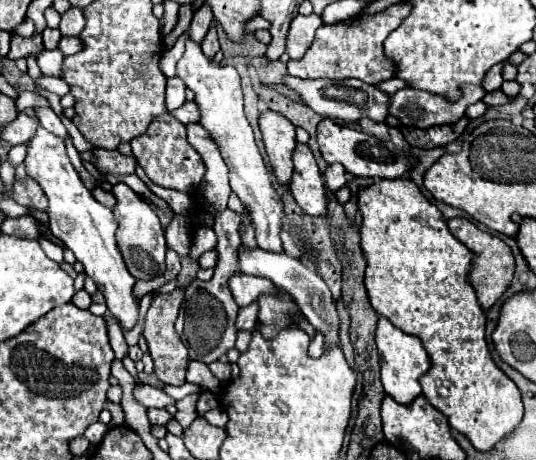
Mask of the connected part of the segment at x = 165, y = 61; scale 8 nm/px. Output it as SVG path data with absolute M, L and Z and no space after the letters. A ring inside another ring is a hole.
M183 33L183 35L177 39L177 43L161 55L159 67L161 67L161 71L163 71L163 75L165 75L167 79L171 79L171 77L177 75L177 61L179 61L181 55L183 55L183 37L187 37L187 35Z

